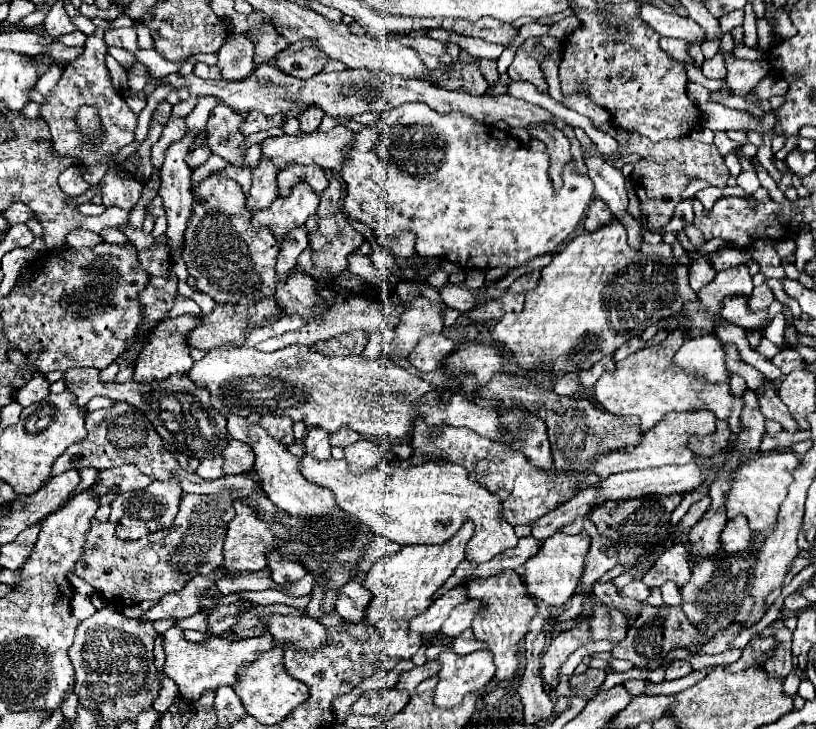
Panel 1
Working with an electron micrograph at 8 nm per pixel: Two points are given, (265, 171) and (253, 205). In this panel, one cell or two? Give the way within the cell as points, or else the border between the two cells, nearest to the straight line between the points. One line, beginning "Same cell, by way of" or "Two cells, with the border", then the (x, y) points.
Same cell, by way of (266, 192)

